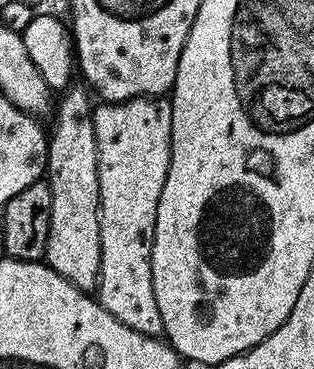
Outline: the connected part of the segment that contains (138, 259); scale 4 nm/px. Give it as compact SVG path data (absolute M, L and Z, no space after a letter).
M133 98L123 102L104 102L100 109L91 113L92 134L96 139L96 173L100 187L100 282L98 285L98 302L122 326L134 330L145 338L156 338L163 333L162 314L158 314L158 302L154 302L154 282L152 281L152 239L156 229L156 211L162 194L162 186L168 177L168 163L172 153L172 110L167 103L159 104L156 98Z

